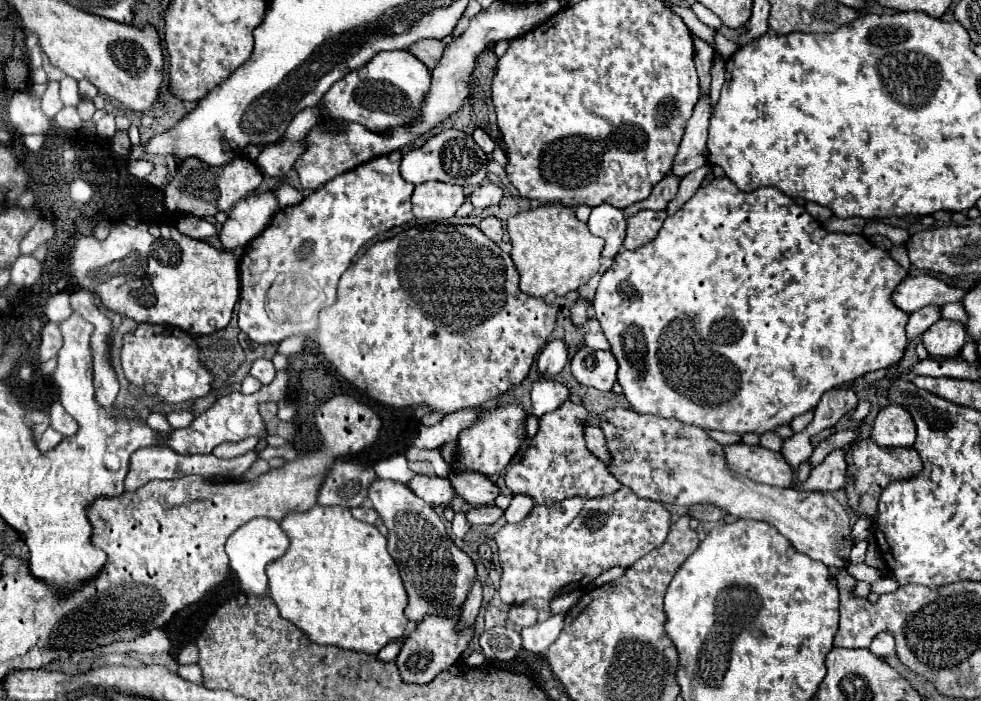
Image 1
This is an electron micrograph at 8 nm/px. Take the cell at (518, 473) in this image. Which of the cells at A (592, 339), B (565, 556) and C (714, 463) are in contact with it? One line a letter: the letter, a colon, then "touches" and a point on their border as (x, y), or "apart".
A: apart
B: touches (579, 495)
C: touches (613, 476)

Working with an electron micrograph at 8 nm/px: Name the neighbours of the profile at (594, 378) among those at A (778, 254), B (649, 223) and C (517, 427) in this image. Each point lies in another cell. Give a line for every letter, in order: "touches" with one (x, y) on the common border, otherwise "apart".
A: touches (616, 362)
B: apart
C: apart

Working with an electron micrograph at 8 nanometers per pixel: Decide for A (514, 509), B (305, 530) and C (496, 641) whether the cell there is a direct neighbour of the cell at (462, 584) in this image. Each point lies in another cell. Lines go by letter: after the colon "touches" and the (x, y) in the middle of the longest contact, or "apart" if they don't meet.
A: apart
B: touches (400, 576)
C: apart

